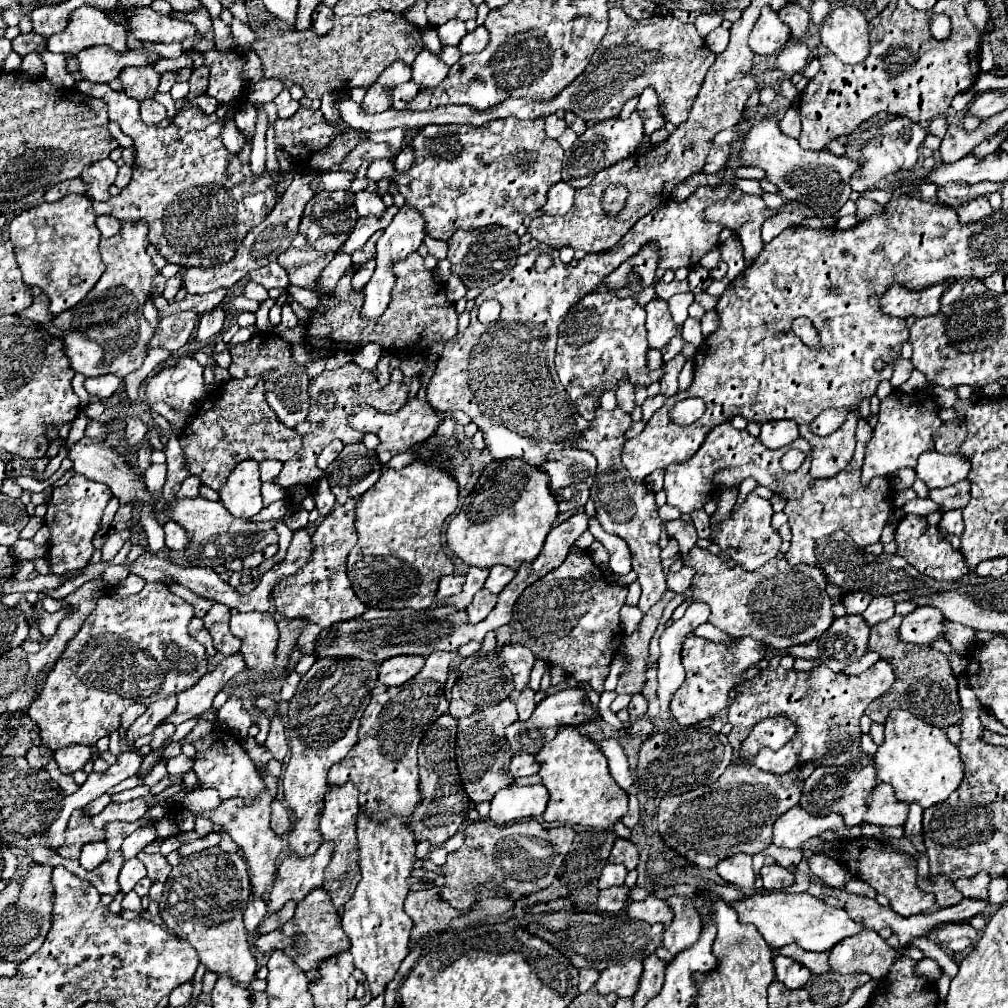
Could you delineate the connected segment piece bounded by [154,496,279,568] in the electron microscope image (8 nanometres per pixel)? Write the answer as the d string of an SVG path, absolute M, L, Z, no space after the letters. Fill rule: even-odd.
M197 496L193 500L189 500L189 498L175 500L173 498L169 502L166 500L157 502L154 511L161 525L169 519L175 520L189 534L189 546L187 546L187 550L185 552L171 552L171 556L169 556L169 560L173 564L179 564L179 566L183 566L185 562L197 560L197 566L217 568L217 566L223 566L229 560L245 558L247 554L263 550L269 544L277 544L277 540L279 540L279 536L275 532L275 520L269 520L269 522L251 522L251 520L235 518L233 514L227 512L227 508L221 504L221 500L211 502L211 500L205 500L201 496ZM166 510L169 511L168 515L163 513Z

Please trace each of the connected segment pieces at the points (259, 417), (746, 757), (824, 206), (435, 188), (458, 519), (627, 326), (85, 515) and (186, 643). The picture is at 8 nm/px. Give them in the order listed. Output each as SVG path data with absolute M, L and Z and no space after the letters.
M231 378L213 388L203 406L195 412L191 424L181 432L181 446L189 474L197 476L205 486L221 490L227 476L241 460L289 460L301 450L301 436L287 428L265 402L265 382L261 378Z
M783 716L761 720L741 744L741 764L731 762L713 786L701 786L681 796L663 798L657 810L657 828L665 844L701 868L713 868L717 862L739 852L759 854L771 846L773 824L783 812L799 804L803 780L799 780L799 768L793 768L793 772L785 776L775 776L773 772L753 768L749 760L765 746L785 746L795 734L797 726Z
M773 116L755 120L751 130L743 136L737 152L737 160L743 166L755 166L765 170L765 180L773 182L781 196L797 200L809 206L819 218L829 218L849 200L849 178L859 164L847 156L835 156L829 150L813 152L803 150L795 138L787 138L779 130L779 122Z
M499 118L483 126L425 126L411 138L409 146L415 152L415 160L407 172L397 174L399 192L407 206L421 212L427 234L437 240L449 240L455 230L473 230L491 224L517 230L527 214L545 206L547 190L561 180L563 148L545 134L545 118Z
M493 460L483 468L481 482L475 490L465 498L459 514L447 526L447 546L455 556L459 556L469 566L497 566L505 564L509 568L519 568L521 562L531 562L539 556L545 536L553 528L557 518L557 502L549 492L549 476L541 472L541 468L529 468L527 474L517 472L515 460Z
M595 290L569 310L559 324L555 368L573 406L585 420L593 420L601 392L609 386L615 388L623 374L629 382L645 386L661 380L661 370L647 372L645 368L645 354L649 350L645 336L645 310L633 298L619 300L607 290Z
M81 474L71 476L71 480L65 486L53 488L51 500L47 502L49 510L43 518L51 530L47 562L51 564L53 574L63 574L67 570L81 570L87 566L87 562L93 554L91 540L93 540L95 532L99 530L103 508L107 506L111 496L113 494L109 492L107 484L91 482L89 478L85 478Z
M147 582L139 594L131 594L123 600L115 600L111 594L97 598L95 610L87 616L73 640L69 640L55 662L55 668L47 674L41 694L27 710L27 716L39 726L41 740L53 750L69 744L91 746L119 728L121 714L133 702L147 706L157 698L167 698L169 694L177 694L193 686L207 672L207 654L205 648L187 632L191 618L193 606L169 592L165 584L157 582Z

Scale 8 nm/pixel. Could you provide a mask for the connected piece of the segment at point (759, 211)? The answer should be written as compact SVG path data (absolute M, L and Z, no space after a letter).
M729 182L729 186L731 194L725 200L719 200L717 204L705 208L703 216L707 222L715 222L729 228L741 240L745 260L755 260L763 250L761 224L771 218L775 210L769 210L763 198L741 192L737 184Z

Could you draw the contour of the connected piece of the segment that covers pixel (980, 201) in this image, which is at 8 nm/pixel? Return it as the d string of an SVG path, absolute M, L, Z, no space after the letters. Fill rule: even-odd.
M981 196L981 198L977 198L975 202L969 202L969 204L961 206L961 208L957 210L957 214L959 214L959 222L961 222L961 224L971 224L971 222L989 218L989 216L993 214L993 210L991 210L991 206L989 206L989 202L987 202L987 196Z

